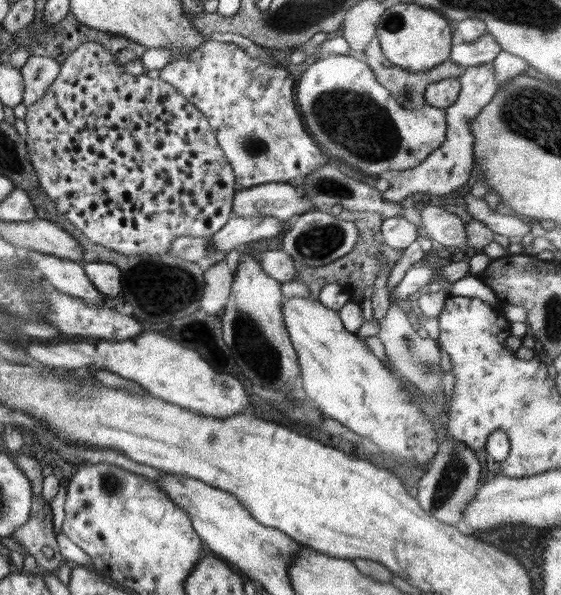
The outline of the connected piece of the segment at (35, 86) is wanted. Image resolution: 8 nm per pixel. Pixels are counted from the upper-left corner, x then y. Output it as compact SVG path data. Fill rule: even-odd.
M31 55L21 69L25 90L21 105L29 108L43 98L49 86L59 76L60 68L61 64L51 57Z

